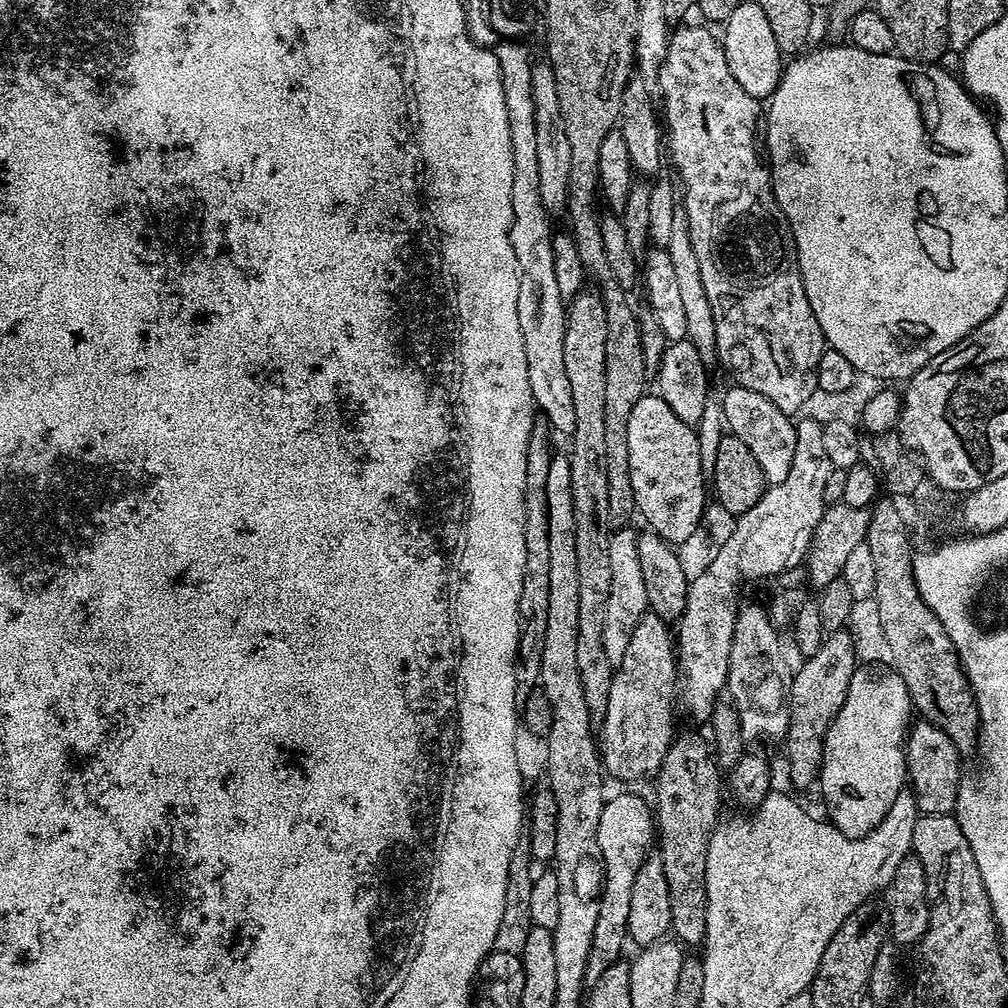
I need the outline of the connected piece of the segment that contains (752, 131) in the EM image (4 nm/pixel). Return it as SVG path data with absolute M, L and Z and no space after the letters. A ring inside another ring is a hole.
M680 26L671 33L666 50L666 58L660 67L660 96L662 104L662 124L666 129L666 152L672 155L672 164L684 183L682 206L686 210L686 222L690 230L690 242L694 245L694 255L698 258L698 270L702 270L702 286L706 286L706 298L710 298L710 310L714 310L714 332L716 334L716 356L719 363L728 367L735 383L741 388L749 388L762 398L774 402L778 410L789 414L796 411L811 398L817 395L816 379L818 378L818 362L822 358L826 341L818 326L818 318L814 318L814 310L810 310L810 302L806 298L806 290L802 286L800 267L796 257L796 240L783 210L778 206L772 189L772 170L768 166L765 153L762 151L762 104L755 100L730 74L730 66L726 66L726 54L721 41L716 40L704 28L684 28Z

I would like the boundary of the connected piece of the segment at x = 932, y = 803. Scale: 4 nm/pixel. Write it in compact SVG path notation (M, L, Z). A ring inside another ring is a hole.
M927 722L919 723L911 725L904 745L904 761L908 763L907 779L923 815L947 816L956 810L956 799L962 779L962 755L939 726Z

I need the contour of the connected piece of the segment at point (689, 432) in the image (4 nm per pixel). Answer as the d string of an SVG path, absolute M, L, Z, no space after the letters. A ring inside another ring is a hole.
M646 394L642 398L638 398L638 402L634 402L634 410L630 410L630 426L626 426L626 438L630 442L630 486L634 486L634 502L636 503L637 513L642 517L649 529L673 546L681 546L700 528L700 519L704 516L704 484L706 488L706 477L702 474L702 454L698 446L698 438L696 437L695 427L686 422L682 422L682 418L678 418L678 414L674 414L674 410L670 410L670 406L666 406L666 402L659 394Z

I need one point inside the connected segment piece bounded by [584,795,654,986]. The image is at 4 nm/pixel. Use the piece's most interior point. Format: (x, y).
(626, 830)

